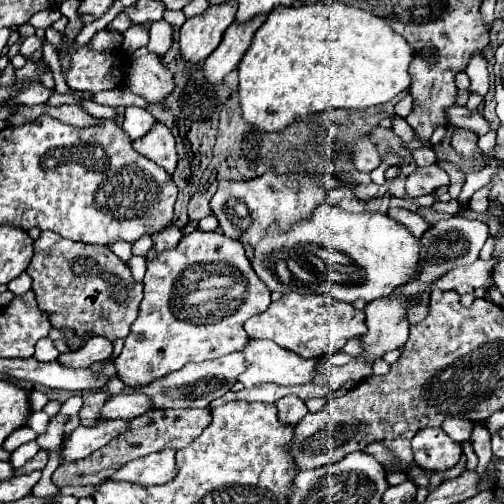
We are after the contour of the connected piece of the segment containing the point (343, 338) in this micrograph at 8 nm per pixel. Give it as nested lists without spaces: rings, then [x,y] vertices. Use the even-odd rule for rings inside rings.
[[[285,294],[281,300],[245,322],[249,338],[267,338],[279,346],[299,354],[301,358],[317,358],[339,352],[351,338],[365,334],[365,314],[355,310],[349,302],[341,302],[323,294]]]

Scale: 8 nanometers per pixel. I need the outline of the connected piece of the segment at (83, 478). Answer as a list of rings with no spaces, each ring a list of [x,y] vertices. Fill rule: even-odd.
[[[187,408],[187,410],[149,410],[149,414],[141,414],[141,418],[133,418],[133,426],[129,434],[121,434],[117,442],[109,442],[109,446],[103,446],[89,454],[87,458],[75,460],[75,462],[61,462],[61,466],[53,472],[51,480],[57,488],[65,486],[99,486],[113,474],[113,470],[119,470],[125,462],[139,458],[143,454],[153,454],[161,450],[179,450],[189,446],[201,432],[203,428],[211,422],[211,414],[207,410],[199,408]]]

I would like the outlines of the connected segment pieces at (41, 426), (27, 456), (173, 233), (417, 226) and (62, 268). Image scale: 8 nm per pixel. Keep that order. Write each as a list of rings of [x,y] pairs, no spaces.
[[[43,410],[41,412],[29,412],[27,420],[29,420],[29,428],[33,428],[37,434],[45,432],[45,428],[49,424],[49,416]]]
[[[27,442],[21,445],[11,455],[10,463],[14,469],[22,467],[27,461],[32,459],[39,451],[40,446],[35,442]]]
[[[169,226],[169,228],[165,228],[161,234],[153,234],[155,238],[153,238],[153,250],[157,252],[157,254],[161,254],[161,252],[165,252],[165,250],[171,250],[171,248],[175,248],[177,244],[179,244],[179,240],[181,240],[181,230],[177,228],[177,226]]]
[[[389,208],[387,212],[393,220],[399,220],[401,224],[405,224],[415,238],[421,238],[421,234],[425,234],[429,230],[429,224],[423,216],[419,216],[417,212],[411,212],[411,210],[405,210],[405,208]]]
[[[45,230],[35,240],[35,254],[27,274],[33,278],[33,292],[39,306],[45,312],[51,312],[53,328],[77,330],[77,338],[69,342],[71,348],[79,346],[85,332],[105,336],[111,342],[115,338],[125,338],[137,318],[143,284],[133,280],[129,266],[123,264],[107,246],[73,242]]]

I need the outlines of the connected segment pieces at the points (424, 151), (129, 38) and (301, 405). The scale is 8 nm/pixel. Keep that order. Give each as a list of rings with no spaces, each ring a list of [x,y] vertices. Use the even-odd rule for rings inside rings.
[[[419,148],[419,150],[411,150],[411,158],[415,160],[417,166],[427,166],[435,162],[435,152],[432,148]]]
[[[132,24],[123,34],[123,50],[130,56],[141,47],[146,47],[149,41],[149,28],[144,24]]]
[[[285,396],[285,398],[279,398],[275,402],[277,410],[279,410],[279,416],[281,416],[281,422],[285,424],[297,424],[309,410],[305,406],[305,402],[299,398],[299,396]]]

